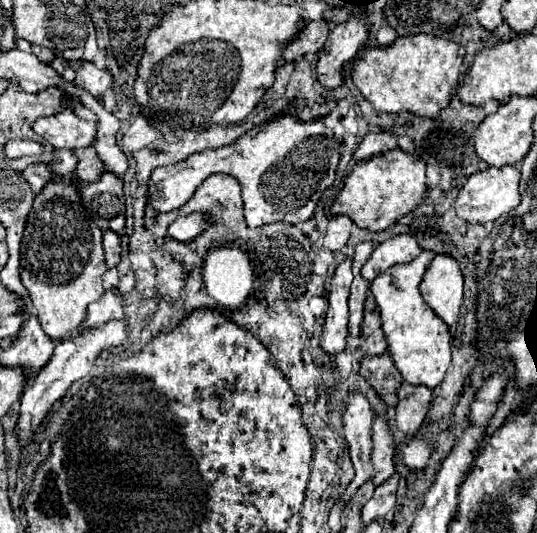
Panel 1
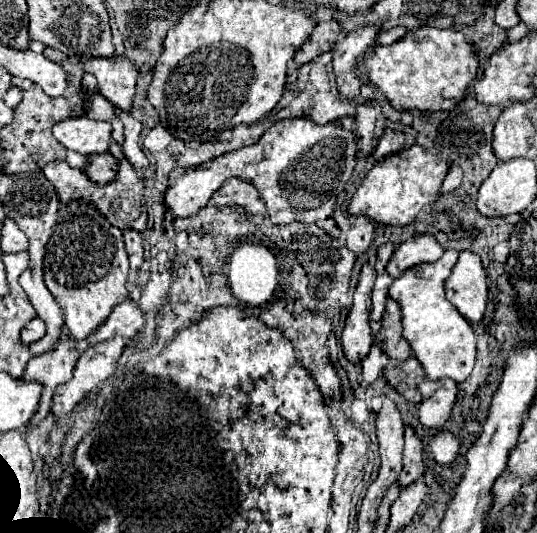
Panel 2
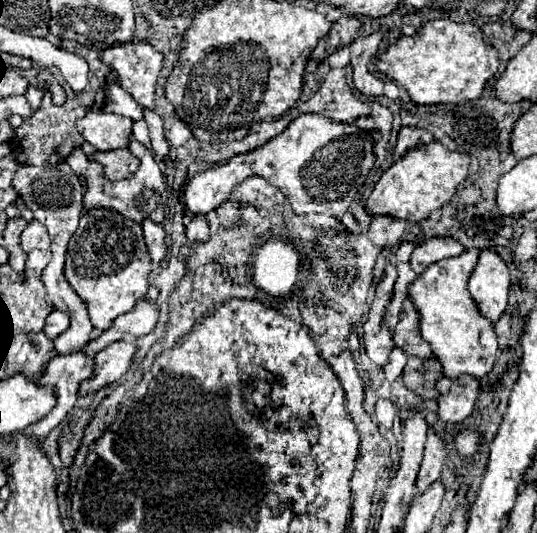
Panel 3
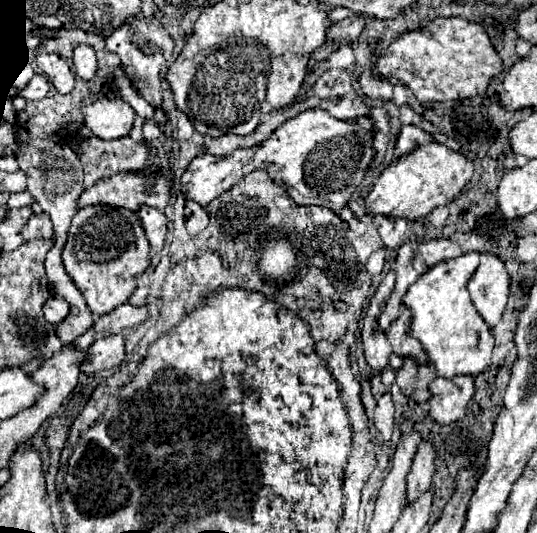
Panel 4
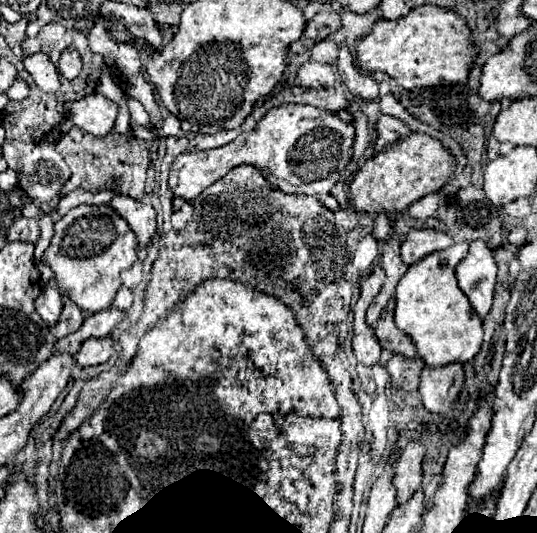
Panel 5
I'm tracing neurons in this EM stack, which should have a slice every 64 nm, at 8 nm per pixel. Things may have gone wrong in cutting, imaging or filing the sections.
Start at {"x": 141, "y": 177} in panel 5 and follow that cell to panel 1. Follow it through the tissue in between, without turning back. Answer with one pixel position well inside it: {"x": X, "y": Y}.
{"x": 90, "y": 168}

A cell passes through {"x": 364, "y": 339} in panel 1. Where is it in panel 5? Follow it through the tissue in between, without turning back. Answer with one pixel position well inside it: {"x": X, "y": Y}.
{"x": 390, "y": 338}

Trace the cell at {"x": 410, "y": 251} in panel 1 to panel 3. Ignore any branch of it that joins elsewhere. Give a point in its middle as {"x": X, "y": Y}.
{"x": 431, "y": 251}

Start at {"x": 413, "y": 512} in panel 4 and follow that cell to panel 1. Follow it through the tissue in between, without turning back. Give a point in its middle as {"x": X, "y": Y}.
{"x": 384, "y": 499}

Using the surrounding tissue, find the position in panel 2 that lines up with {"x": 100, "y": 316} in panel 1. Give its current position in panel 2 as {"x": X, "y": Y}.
{"x": 125, "y": 318}

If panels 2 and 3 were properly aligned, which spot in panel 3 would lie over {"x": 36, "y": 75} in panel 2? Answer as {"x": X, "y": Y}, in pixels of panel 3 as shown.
{"x": 58, "y": 69}

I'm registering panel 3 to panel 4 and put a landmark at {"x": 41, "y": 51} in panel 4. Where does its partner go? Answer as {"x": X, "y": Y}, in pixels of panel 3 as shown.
{"x": 33, "y": 66}

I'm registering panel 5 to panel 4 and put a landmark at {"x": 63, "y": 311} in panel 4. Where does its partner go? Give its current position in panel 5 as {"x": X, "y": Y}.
{"x": 54, "y": 308}

